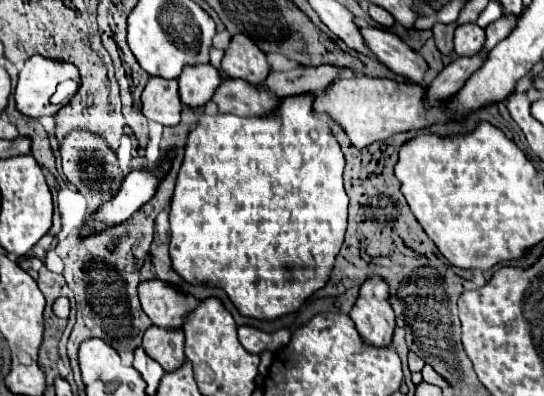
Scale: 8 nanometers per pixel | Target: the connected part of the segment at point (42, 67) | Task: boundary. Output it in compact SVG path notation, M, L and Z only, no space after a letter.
M34 54L20 70L16 84L16 106L22 114L32 118L56 116L62 104L54 104L52 96L60 80L78 78L78 68L58 58Z

